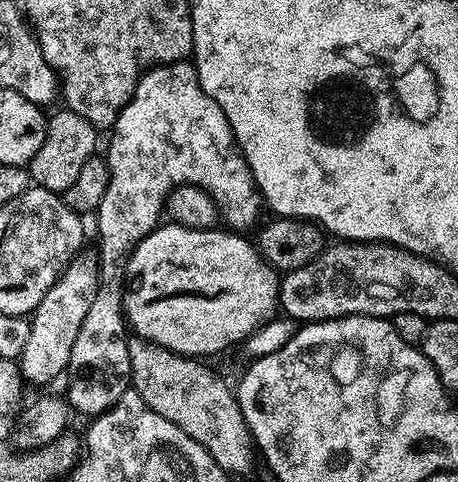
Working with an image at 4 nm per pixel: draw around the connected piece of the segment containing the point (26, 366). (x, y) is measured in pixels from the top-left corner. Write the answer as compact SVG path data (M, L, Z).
M76 259L64 268L63 272L45 291L45 299L30 314L31 330L25 342L25 351L17 358L19 372L24 382L43 385L54 377L64 376L69 355L73 351L73 342L77 339L77 331L81 331L81 323L93 303L93 295L97 290L97 277L94 272L87 273L87 265L82 259Z

